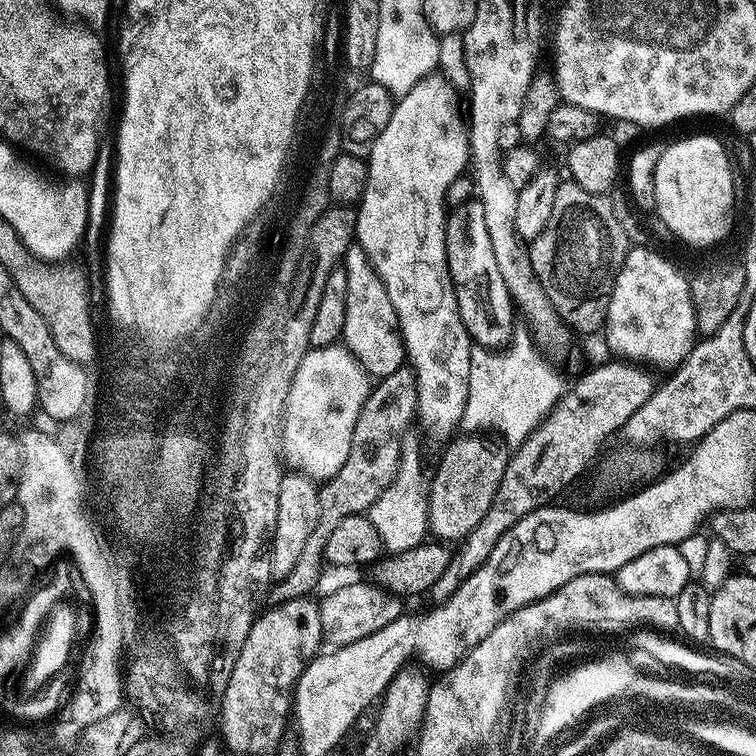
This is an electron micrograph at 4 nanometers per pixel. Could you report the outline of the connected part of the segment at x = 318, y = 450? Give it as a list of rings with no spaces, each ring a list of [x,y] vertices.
[[[343,343],[309,348],[294,374],[290,394],[286,394],[284,429],[280,431],[285,465],[317,482],[338,474],[350,455],[354,422],[358,422],[358,414],[369,391],[368,373]]]

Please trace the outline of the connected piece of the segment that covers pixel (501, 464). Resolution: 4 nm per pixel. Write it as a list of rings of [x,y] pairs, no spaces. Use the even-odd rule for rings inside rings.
[[[488,434],[464,435],[468,436],[457,435],[443,445],[440,465],[432,476],[432,488],[430,484],[428,526],[431,535],[440,542],[465,540],[470,530],[482,522],[490,502],[494,502],[494,494],[498,494],[498,482],[502,482],[510,459],[508,445],[499,439],[491,440]]]

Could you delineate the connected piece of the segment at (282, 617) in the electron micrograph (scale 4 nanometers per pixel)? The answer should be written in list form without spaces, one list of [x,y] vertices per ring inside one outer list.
[[[315,599],[273,604],[267,610],[255,617],[219,708],[219,735],[236,752],[271,753],[277,747],[290,720],[296,679],[304,665],[321,651],[324,639],[320,605]]]

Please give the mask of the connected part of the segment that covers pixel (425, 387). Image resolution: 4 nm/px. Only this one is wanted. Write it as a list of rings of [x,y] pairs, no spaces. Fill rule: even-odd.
[[[433,74],[422,78],[414,90],[395,101],[386,130],[378,134],[366,157],[368,181],[356,208],[355,243],[364,251],[369,264],[386,286],[390,302],[394,302],[406,360],[416,376],[418,424],[424,427],[430,439],[439,442],[447,441],[457,431],[456,424],[458,428],[464,419],[464,408],[468,404],[470,358],[474,347],[458,314],[456,287],[452,285],[446,262],[444,233],[448,188],[459,176],[465,175],[470,164],[468,126],[462,108],[460,112],[459,95],[461,93],[456,85],[447,76]]]

